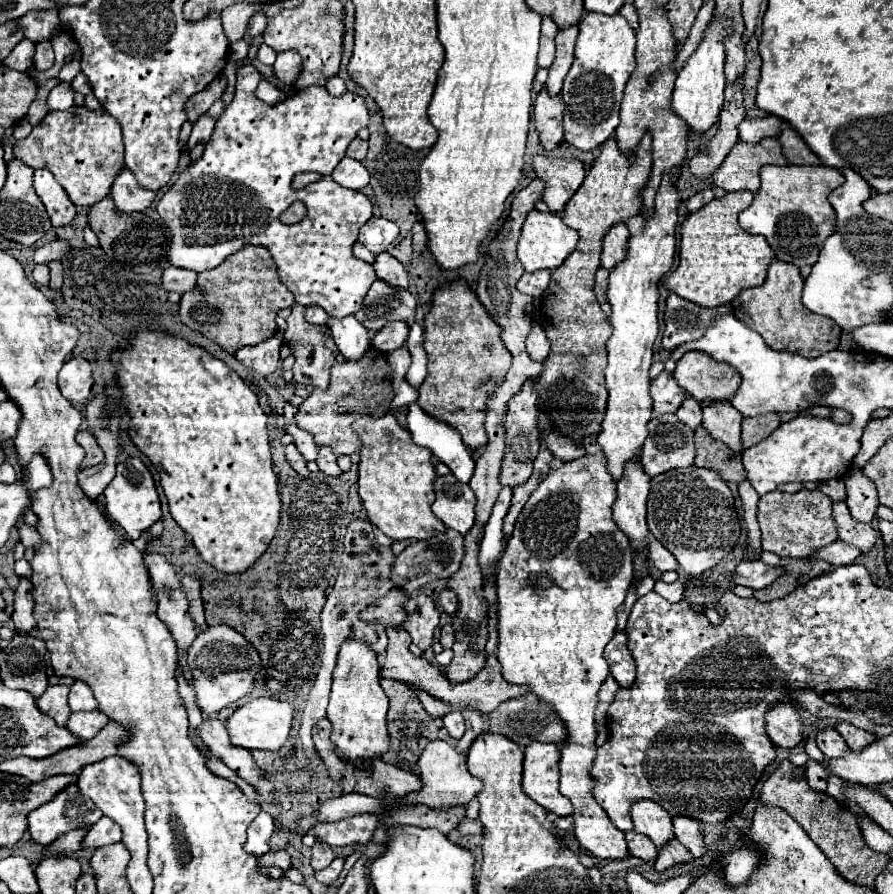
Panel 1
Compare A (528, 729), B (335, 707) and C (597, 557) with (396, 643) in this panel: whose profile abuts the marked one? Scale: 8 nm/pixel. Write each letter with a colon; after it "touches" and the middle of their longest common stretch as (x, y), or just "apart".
A: touches (505, 700)
B: touches (380, 666)
C: touches (505, 678)

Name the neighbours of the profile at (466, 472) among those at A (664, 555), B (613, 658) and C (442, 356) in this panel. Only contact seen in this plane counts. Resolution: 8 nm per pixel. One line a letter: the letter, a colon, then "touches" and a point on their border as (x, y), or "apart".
A: apart
B: apart
C: touches (447, 424)

